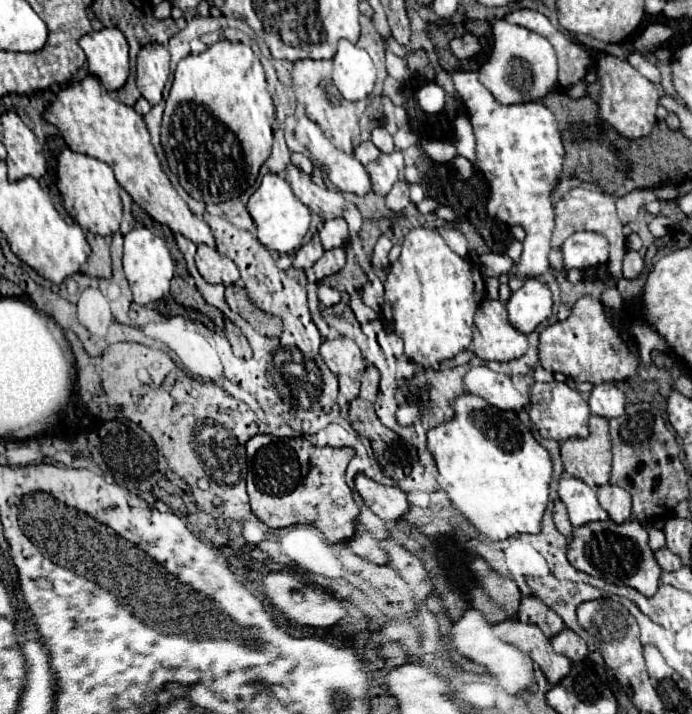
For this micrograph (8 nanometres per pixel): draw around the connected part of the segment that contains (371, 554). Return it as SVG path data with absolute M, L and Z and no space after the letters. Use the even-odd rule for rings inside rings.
M357 533L353 535L349 541L349 547L355 555L371 561L371 563L377 563L377 565L385 565L387 563L387 553L379 547L379 543L375 541L375 537L371 533Z

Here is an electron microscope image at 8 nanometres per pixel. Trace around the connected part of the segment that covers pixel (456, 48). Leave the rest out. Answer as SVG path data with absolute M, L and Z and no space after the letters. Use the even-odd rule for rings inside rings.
M465 33L463 37L457 37L451 41L451 51L457 59L471 59L481 51L481 43L475 35Z

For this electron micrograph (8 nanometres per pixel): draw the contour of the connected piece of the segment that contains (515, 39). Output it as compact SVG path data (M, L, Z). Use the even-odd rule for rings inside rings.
M505 19L491 21L495 29L495 43L489 61L479 69L481 83L493 93L493 97L521 97L521 101L539 101L545 93L555 89L557 83L557 57L551 43L529 31L507 23Z

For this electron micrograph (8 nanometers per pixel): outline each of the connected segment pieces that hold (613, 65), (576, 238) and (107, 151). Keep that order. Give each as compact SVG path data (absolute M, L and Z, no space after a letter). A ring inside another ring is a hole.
M601 53L597 67L601 79L601 101L599 101L601 117L629 139L647 137L657 123L655 109L657 109L659 93L655 85L649 79L645 79L637 69L633 69L627 61L621 61L613 55Z
M581 231L581 233L573 233L561 245L561 253L563 253L565 271L595 267L595 265L607 263L609 243L603 235Z
M87 75L81 81L63 85L57 91L55 101L45 109L43 117L61 131L65 143L73 151L105 161L113 169L119 185L155 221L169 225L173 233L181 233L193 243L207 243L209 247L215 247L209 225L189 211L187 203L177 195L171 181L163 173L155 149L149 141L149 131L143 123L143 117L137 115L133 107L111 99L95 75Z

